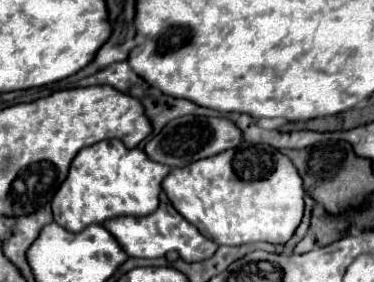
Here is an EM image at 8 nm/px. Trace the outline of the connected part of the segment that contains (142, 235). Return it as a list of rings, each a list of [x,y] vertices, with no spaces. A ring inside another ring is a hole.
[[[163,196],[159,208],[143,218],[133,218],[133,216],[119,216],[103,222],[103,228],[113,234],[113,238],[119,242],[121,250],[131,256],[131,258],[161,258],[167,252],[175,250],[181,254],[185,262],[201,262],[211,258],[217,252],[217,244],[213,240],[207,240],[205,236],[199,234],[199,230],[189,224],[173,206],[171,202]]]

